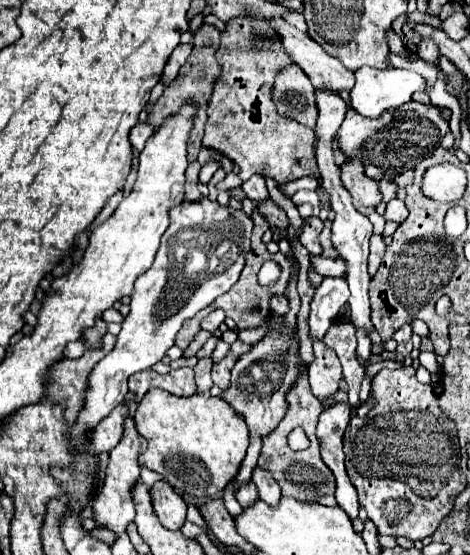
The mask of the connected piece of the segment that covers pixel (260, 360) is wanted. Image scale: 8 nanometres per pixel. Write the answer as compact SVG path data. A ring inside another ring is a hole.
M279 315L271 317L273 329L263 339L263 341L277 341L277 345L275 343L263 343L263 341L253 345L253 349L249 353L245 353L237 361L237 365L233 367L231 387L227 391L223 391L223 397L227 399L227 403L231 403L231 407L235 407L235 411L239 411L245 417L245 423L249 427L249 449L247 449L247 455L241 463L239 473L237 473L235 491L239 489L241 483L249 481L251 471L257 465L257 457L259 457L259 451L261 451L261 439L265 435L269 435L279 425L279 421L283 419L283 415L287 411L285 395L291 389L291 385L295 383L295 379L299 377L299 367L297 367L299 357L295 355L299 351L299 337L295 335L295 337L287 339L287 335L281 335L279 333L279 319L281 319ZM263 363L273 363L273 365L263 365Z

